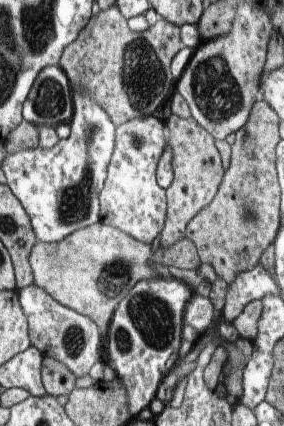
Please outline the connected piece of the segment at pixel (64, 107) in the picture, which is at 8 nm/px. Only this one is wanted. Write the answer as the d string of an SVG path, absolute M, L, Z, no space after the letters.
M59 65L44 68L23 105L23 120L57 128L72 124L74 92Z

